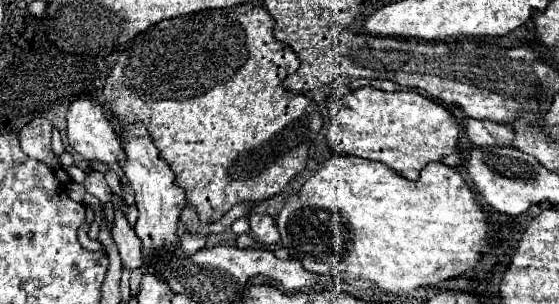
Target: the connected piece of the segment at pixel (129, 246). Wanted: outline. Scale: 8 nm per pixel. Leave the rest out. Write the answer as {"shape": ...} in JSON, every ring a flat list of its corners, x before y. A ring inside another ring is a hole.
{"shape":[[112,197,112,205,114,205,114,227,112,227,112,237,118,245,120,257,122,257,122,265,128,267,130,271,138,269,142,265,142,247,140,247,140,237,136,235,134,227,128,223,124,211,122,211,122,201,120,197]]}

